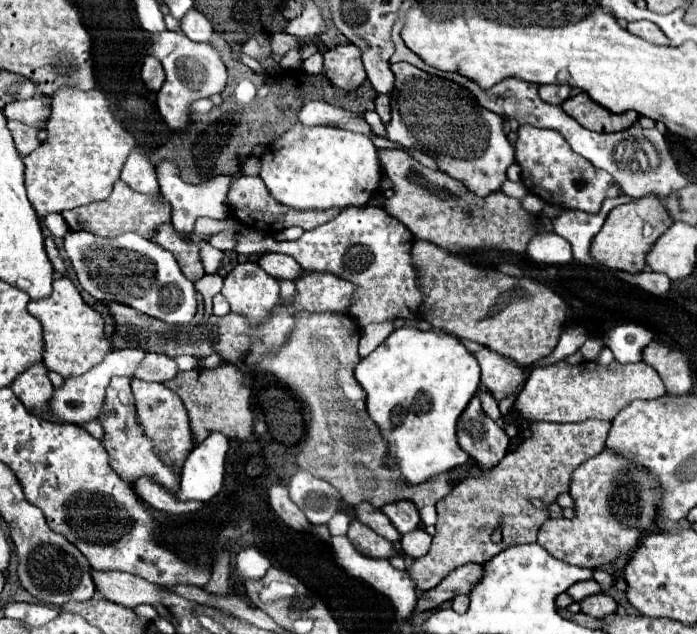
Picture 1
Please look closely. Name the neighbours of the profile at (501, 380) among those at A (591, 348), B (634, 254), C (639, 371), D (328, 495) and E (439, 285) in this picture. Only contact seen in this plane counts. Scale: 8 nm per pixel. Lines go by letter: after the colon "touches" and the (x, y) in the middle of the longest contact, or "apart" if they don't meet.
A: apart
B: apart
C: touches (526, 378)
D: apart
E: touches (495, 351)

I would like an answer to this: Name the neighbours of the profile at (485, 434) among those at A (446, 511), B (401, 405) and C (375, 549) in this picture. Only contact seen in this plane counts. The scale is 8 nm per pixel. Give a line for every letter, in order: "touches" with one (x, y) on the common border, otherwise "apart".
A: touches (497, 462)
B: touches (456, 429)
C: apart

